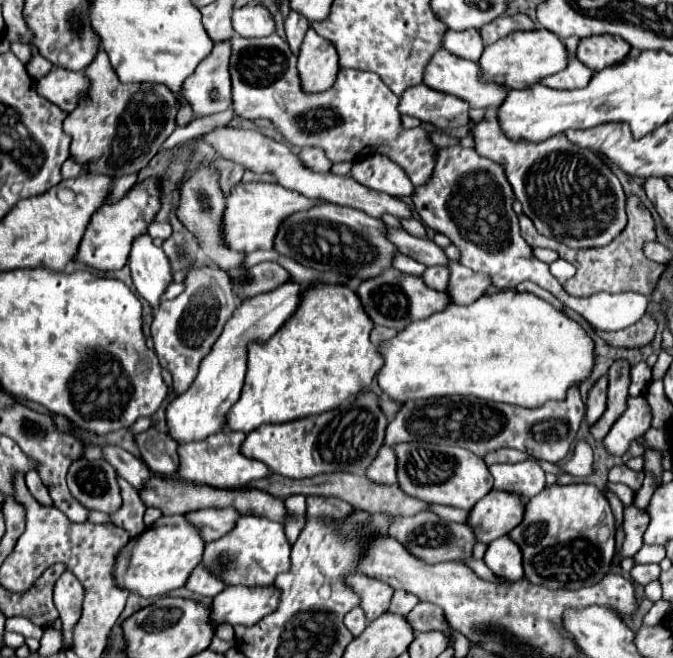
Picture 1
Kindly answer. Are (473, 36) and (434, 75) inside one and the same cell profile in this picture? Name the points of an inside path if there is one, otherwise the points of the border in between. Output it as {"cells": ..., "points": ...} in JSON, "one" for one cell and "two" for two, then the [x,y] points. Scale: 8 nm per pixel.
{"cells":"two","points":[[440,48],[449,51],[449,53],[452,53],[457,57],[469,61],[479,62]]}

